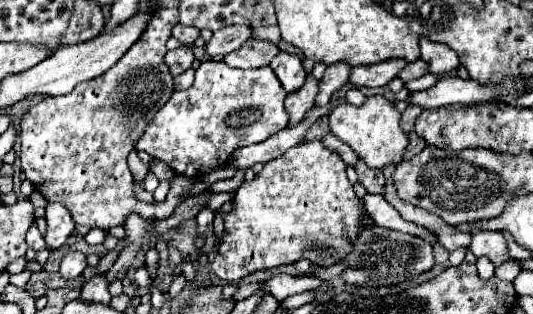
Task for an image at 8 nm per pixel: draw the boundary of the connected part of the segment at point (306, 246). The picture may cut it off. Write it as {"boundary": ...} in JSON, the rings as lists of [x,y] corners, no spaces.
{"boundary":[[[320,141],[300,143],[288,149],[284,155],[268,161],[254,181],[244,181],[236,191],[232,211],[224,219],[224,239],[210,269],[216,273],[216,277],[238,283],[242,277],[254,271],[296,263],[298,259],[308,259],[314,265],[330,267],[350,253],[352,241],[356,241],[360,231],[358,219],[362,211],[364,205],[356,199],[354,189],[346,179],[346,163],[340,159],[340,155],[326,149]]]}

